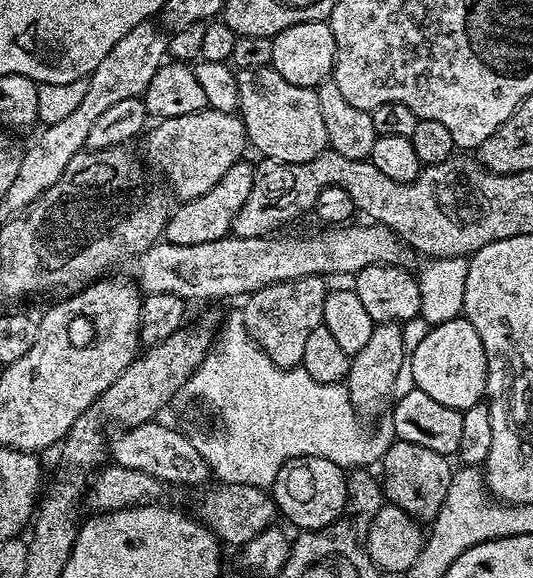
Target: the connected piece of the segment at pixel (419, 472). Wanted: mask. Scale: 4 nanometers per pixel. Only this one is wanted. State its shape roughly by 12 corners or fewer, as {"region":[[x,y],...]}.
{"region":[[419,444],[383,451],[385,499],[435,518],[454,466]]}

